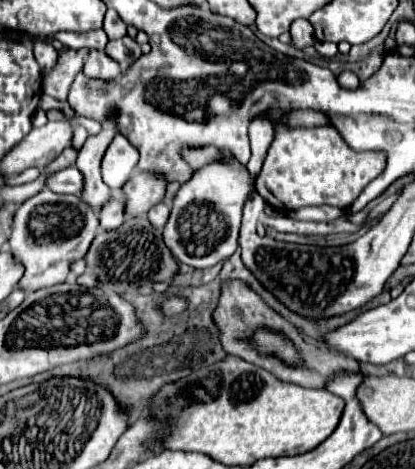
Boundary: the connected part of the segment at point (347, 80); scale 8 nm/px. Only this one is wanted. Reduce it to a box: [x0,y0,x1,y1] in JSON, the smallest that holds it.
[337,70,359,88]

